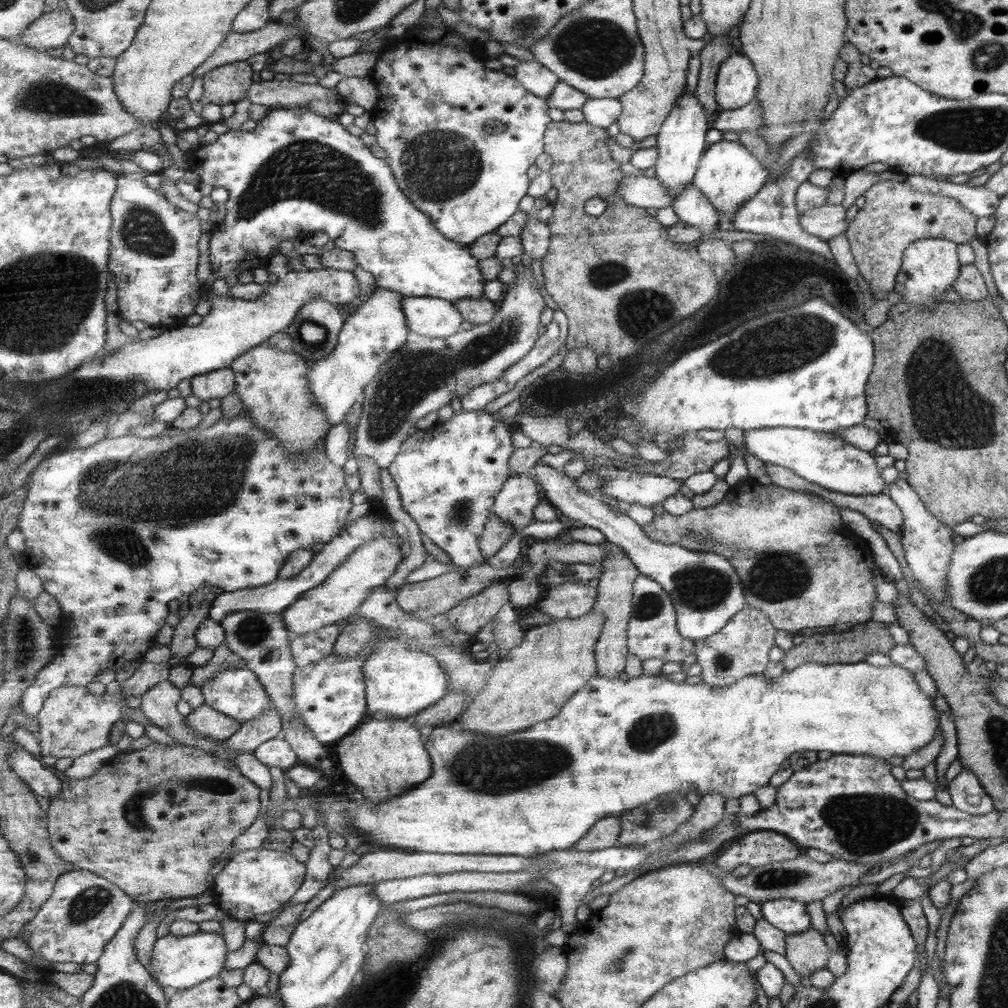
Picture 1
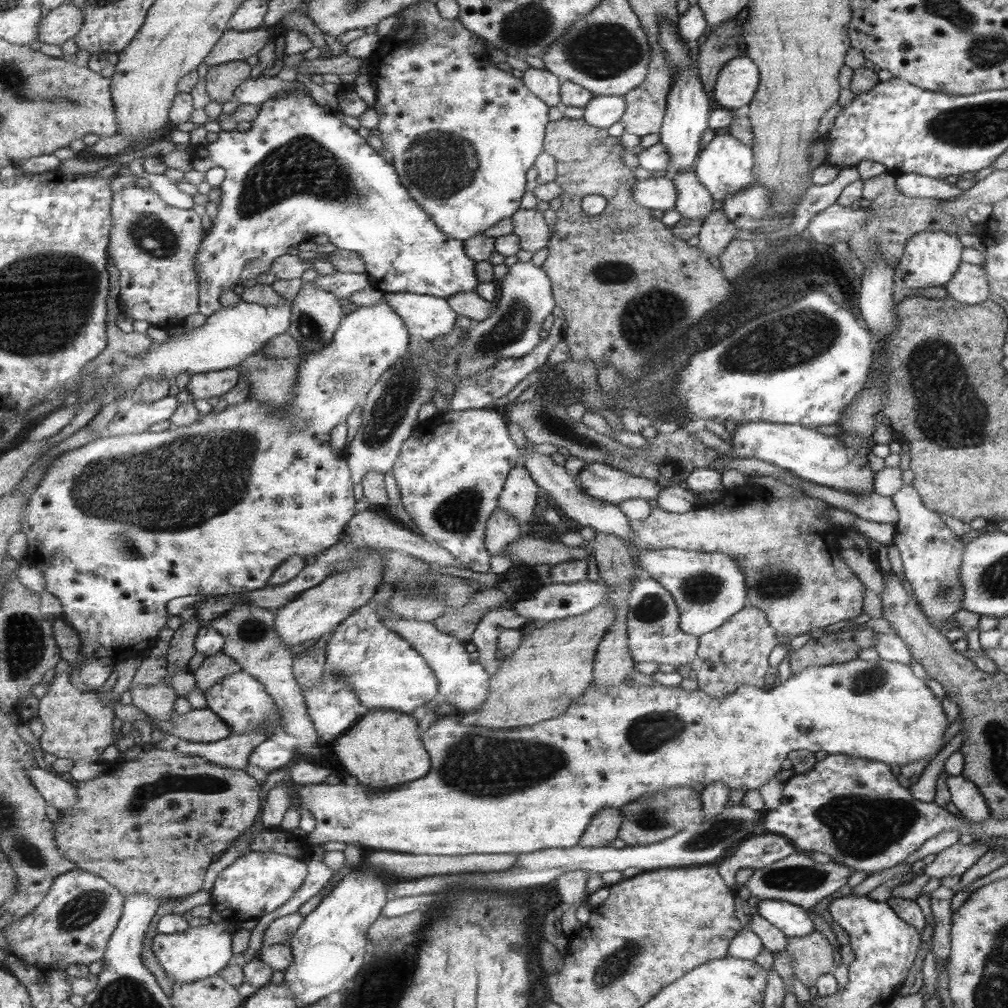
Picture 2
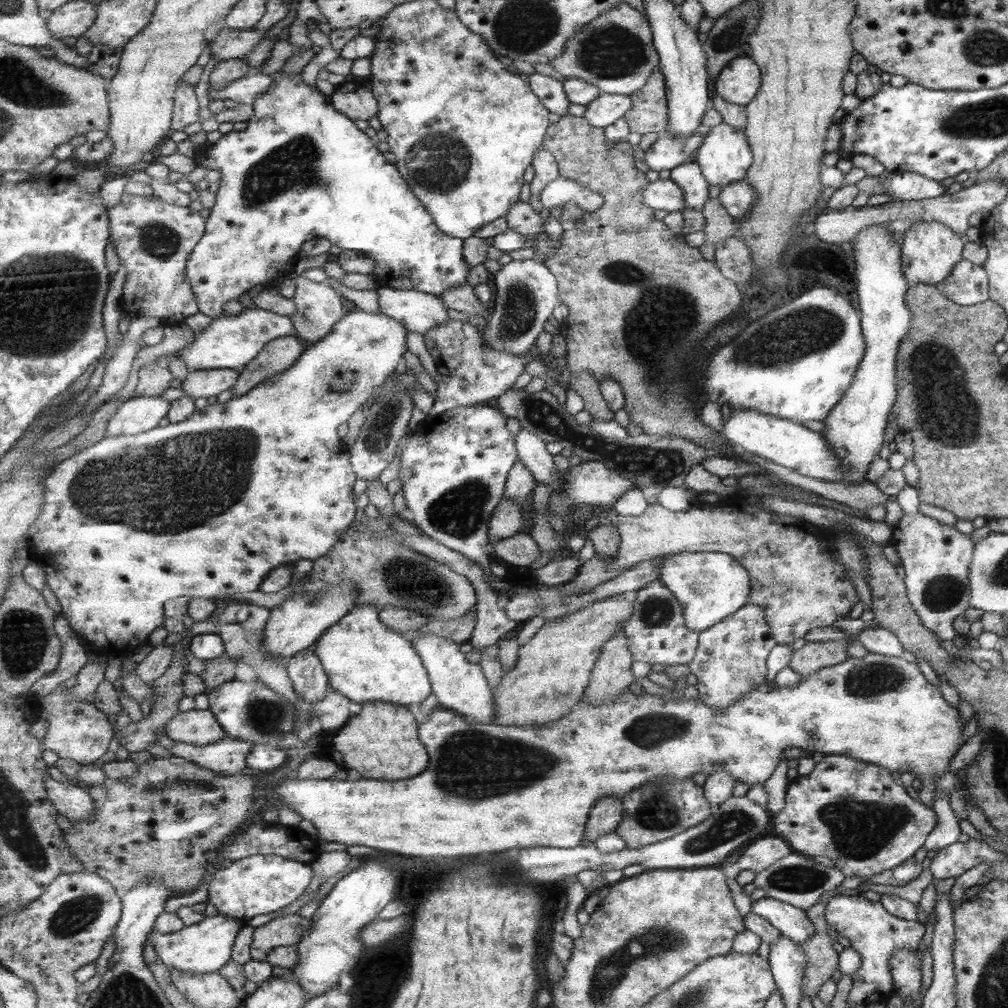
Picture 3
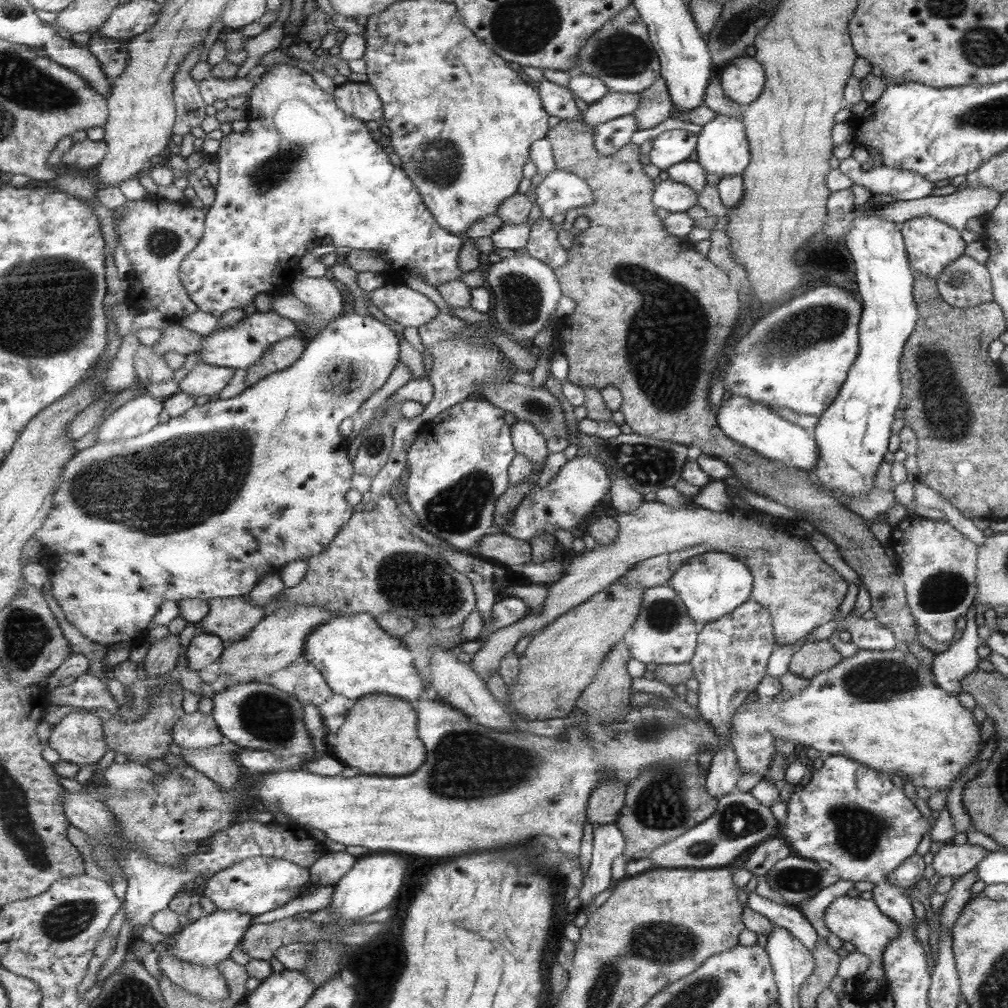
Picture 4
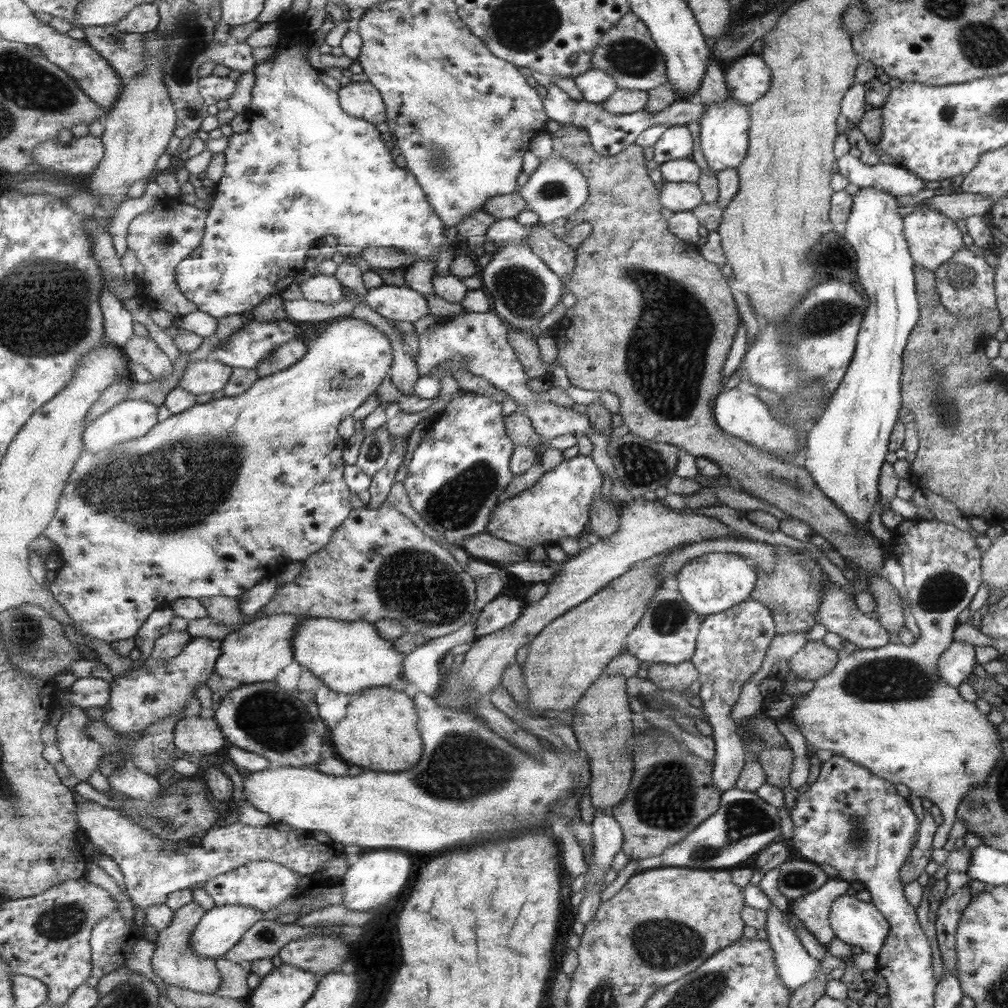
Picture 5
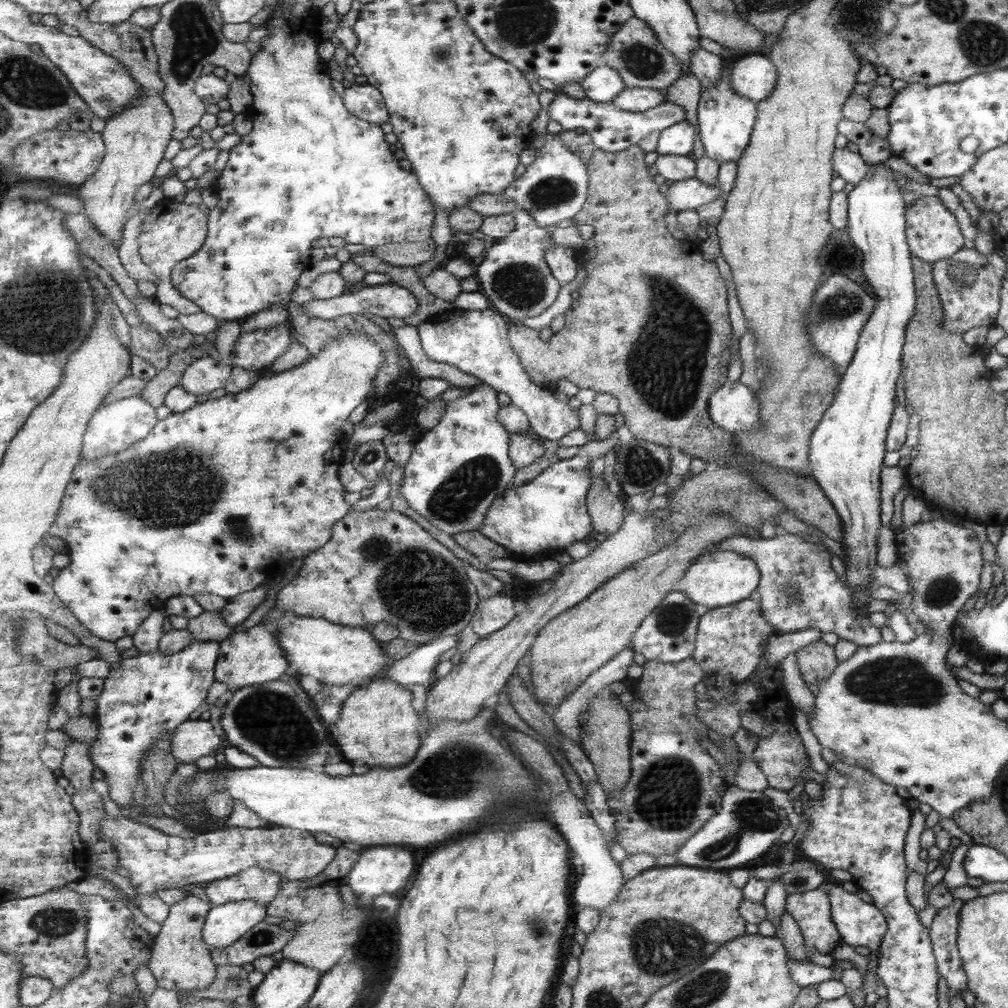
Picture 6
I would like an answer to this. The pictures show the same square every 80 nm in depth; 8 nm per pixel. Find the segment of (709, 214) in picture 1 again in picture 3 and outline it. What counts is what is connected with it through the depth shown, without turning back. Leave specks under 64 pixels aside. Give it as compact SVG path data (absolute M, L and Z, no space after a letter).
M694 160L674 168L667 176L673 179L686 194L686 209L703 210L708 182L703 167Z

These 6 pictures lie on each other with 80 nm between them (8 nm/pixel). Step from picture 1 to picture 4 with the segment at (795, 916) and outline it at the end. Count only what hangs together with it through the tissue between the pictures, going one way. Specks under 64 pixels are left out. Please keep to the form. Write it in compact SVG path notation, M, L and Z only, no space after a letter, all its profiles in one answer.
M754 891L747 894L746 906L753 912L765 915L771 924L791 933L809 952L816 947L819 939L816 929L795 906L766 900Z

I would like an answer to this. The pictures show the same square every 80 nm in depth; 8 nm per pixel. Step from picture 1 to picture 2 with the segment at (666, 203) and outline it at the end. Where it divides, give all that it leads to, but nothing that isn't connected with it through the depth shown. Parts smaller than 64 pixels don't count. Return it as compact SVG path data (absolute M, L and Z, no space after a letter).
M663 174L639 180L634 192L639 204L653 210L673 210L679 198L676 184Z

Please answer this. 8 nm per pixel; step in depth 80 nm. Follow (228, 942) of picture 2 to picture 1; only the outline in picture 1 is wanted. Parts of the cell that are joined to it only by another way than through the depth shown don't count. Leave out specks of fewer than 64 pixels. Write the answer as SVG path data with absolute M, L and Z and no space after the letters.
M201 930L189 936L168 934L158 938L156 942L153 961L151 961L152 975L169 992L187 990L213 977L219 977L220 973L225 969L229 952L225 938L218 932Z

